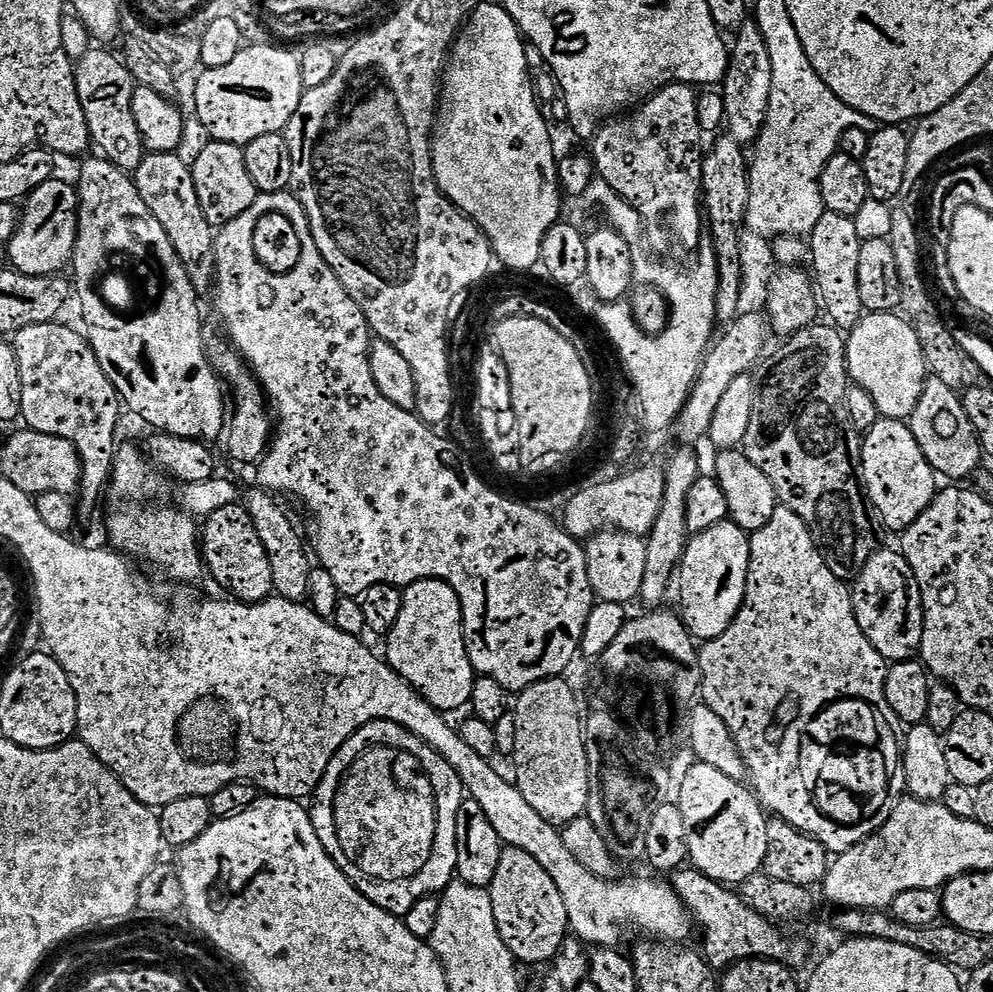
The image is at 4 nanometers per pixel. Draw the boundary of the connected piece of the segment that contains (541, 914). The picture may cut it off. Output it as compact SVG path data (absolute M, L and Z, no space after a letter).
M505 847L498 858L498 870L494 870L492 879L492 905L494 906L494 922L498 922L498 934L502 934L502 942L511 950L513 956L521 965L547 965L555 960L569 935L568 915L566 905L562 902L562 894L558 894L558 886L554 886L554 878L526 854L526 850Z

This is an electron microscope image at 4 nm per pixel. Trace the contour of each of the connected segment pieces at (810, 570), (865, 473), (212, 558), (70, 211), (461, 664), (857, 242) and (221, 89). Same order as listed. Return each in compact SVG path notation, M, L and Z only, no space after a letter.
M778 506L774 510L774 518L770 518L770 522L766 522L766 526L762 526L762 530L751 533L750 536L750 566L748 567L748 577L746 578L746 594L744 595L744 605L738 610L738 614L730 622L730 626L718 638L713 640L705 640L699 645L700 650L700 692L702 693L703 703L707 704L710 710L714 710L714 714L718 714L718 718L722 718L722 722L726 722L726 730L730 730L730 734L734 738L734 742L738 746L738 750L744 759L744 767L746 769L747 779L750 781L750 787L757 800L760 801L761 808L765 813L771 814L775 819L785 820L790 822L790 826L794 826L798 830L802 830L808 836L812 836L818 842L822 842L822 846L827 848L829 853L839 854L850 850L856 844L862 843L866 837L872 836L887 822L890 814L894 810L897 800L905 799L906 792L903 787L897 786L892 792L892 783L897 783L898 777L902 772L904 762L904 750L902 747L901 733L896 731L902 728L900 719L894 714L894 710L890 710L890 702L886 702L886 678L888 677L889 661L882 658L882 654L878 654L878 650L874 650L874 646L870 646L870 638L866 638L866 634L862 634L862 626L858 626L858 618L854 618L854 606L852 605L852 593L849 585L837 578L834 570L830 570L830 566L824 564L824 555L820 552L819 546L814 542L814 538L810 534L810 530L806 526L806 522L802 522L802 518L798 518L798 514L794 514L794 510Z
M877 419L877 424L864 436L864 449L858 452L858 467L862 473L865 493L872 501L872 507L879 523L884 524L893 534L899 534L914 523L932 505L937 494L938 473L932 469L922 446L914 438L911 427L903 420Z
M243 503L222 506L214 514L203 517L200 532L200 554L206 572L216 579L220 588L225 588L231 599L245 604L258 604L273 595L271 572L266 549L258 538L258 531Z
M53 176L36 187L25 197L18 230L6 245L11 267L30 277L63 273L71 265L76 248L78 208L79 191L73 183L71 185L59 176Z
M419 580L403 589L402 614L386 637L386 663L419 692L427 704L453 714L472 699L477 673L472 669L464 641L464 615L460 600L449 584L441 580Z
M825 212L818 218L818 226L807 237L811 275L818 293L819 303L829 321L841 330L851 330L858 326L866 313L862 297L858 291L858 258L862 255L864 241L860 240L853 217L846 214Z
M275 43L250 44L241 47L238 58L234 58L226 66L206 68L205 74L198 81L197 121L204 123L204 128L212 140L245 146L262 135L283 133L290 118L298 110L301 98L304 97L306 89L302 82L302 66L295 51L287 52L284 49L287 47L277 46Z

